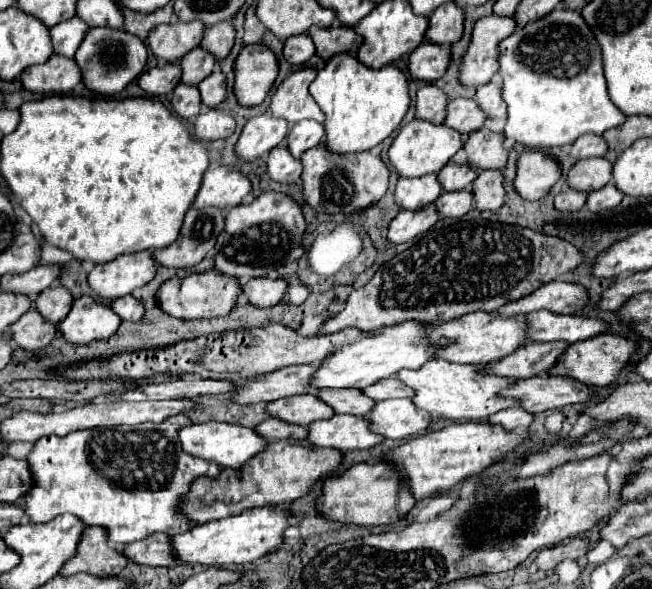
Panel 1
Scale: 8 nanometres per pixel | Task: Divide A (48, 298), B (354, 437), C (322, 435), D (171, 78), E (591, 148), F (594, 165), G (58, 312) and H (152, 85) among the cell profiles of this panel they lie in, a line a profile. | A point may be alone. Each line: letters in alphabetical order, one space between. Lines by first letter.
A G
B C
D H
E
F

